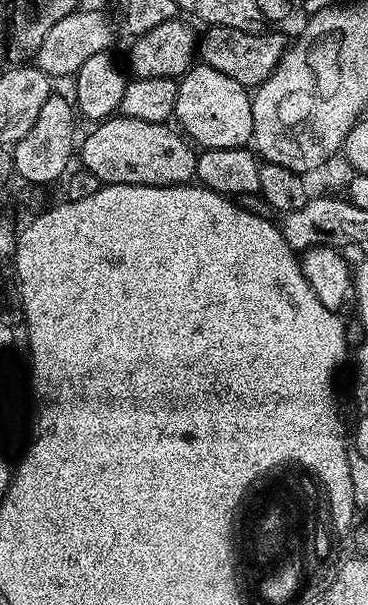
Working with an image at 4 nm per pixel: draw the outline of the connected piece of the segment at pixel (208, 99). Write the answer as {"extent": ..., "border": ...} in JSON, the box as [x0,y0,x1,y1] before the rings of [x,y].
{"extent":[174,66,252,149],"border":[[[195,66],[178,81],[178,86],[174,119],[179,120],[180,125],[178,124],[178,127],[185,133],[188,141],[194,142],[200,149],[242,148],[252,143],[252,93],[244,88],[241,82],[229,78],[229,74],[221,74],[221,70],[213,70],[206,66]]]}

